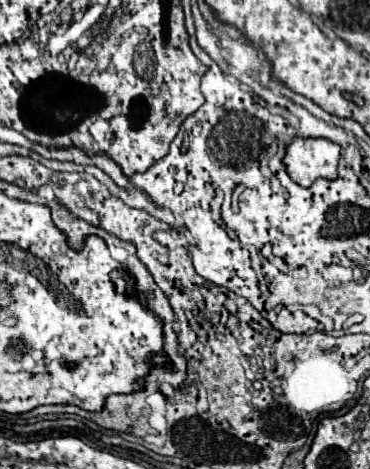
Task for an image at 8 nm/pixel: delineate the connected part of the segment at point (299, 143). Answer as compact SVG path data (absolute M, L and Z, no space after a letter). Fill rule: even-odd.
M294 137L292 143L286 145L286 155L282 161L288 175L298 185L310 187L318 177L338 177L340 145L322 137Z

